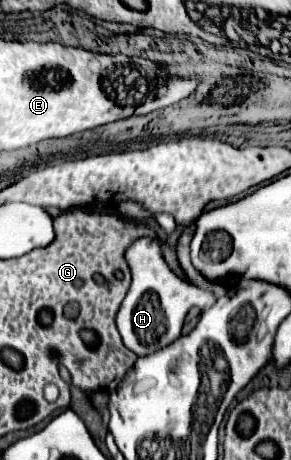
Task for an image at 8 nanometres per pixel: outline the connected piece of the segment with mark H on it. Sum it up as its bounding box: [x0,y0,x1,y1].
[116,208,216,356]

